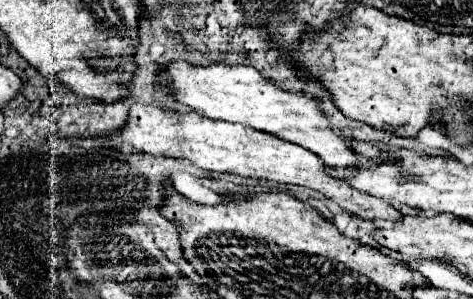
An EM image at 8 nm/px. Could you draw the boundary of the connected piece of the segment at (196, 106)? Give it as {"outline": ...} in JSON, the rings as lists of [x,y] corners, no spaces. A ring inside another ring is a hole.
{"outline":[[[171,60],[163,72],[157,74],[155,82],[157,90],[169,90],[169,94],[189,106],[191,110],[211,118],[225,120],[251,126],[255,130],[269,132],[281,140],[299,144],[309,152],[317,154],[323,164],[333,168],[357,168],[361,164],[361,156],[357,156],[349,146],[351,140],[337,136],[327,126],[327,116],[319,110],[319,100],[313,100],[305,94],[279,90],[277,84],[259,76],[259,72],[251,66],[195,66],[185,60]]]}

